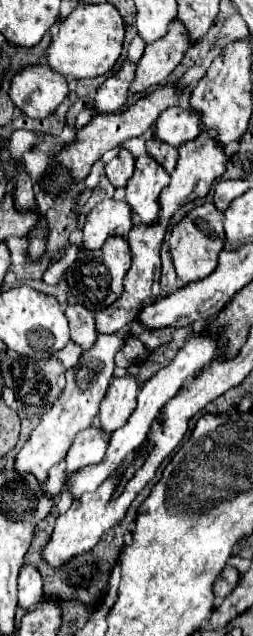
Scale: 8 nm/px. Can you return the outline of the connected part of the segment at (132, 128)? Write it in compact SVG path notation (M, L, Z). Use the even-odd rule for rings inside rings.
M168 84L160 90L154 90L146 96L142 96L134 106L130 106L128 110L124 112L114 112L114 114L96 114L80 132L78 132L78 138L74 144L70 144L66 150L62 150L56 158L58 164L66 166L68 172L76 178L76 180L82 180L90 174L90 168L96 160L100 160L104 156L104 152L108 152L110 148L116 148L116 146L122 146L124 140L132 138L132 136L142 136L152 124L154 120L160 116L162 110L166 110L168 106L176 106L180 100L180 94L176 92L176 84Z

